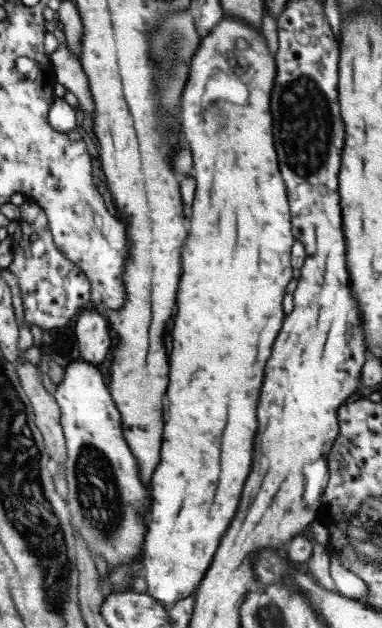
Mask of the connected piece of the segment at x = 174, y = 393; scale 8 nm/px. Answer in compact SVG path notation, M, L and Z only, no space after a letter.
M222 16L221 20L211 29L211 32L201 38L199 47L192 53L187 81L184 83L178 103L178 119L183 139L187 141L191 152L193 179L195 180L194 194L191 204L191 215L187 218L188 234L180 250L180 277L176 287L176 309L172 317L172 329L169 333L171 353L169 353L169 383L167 383L167 417L163 425L159 463L149 482L151 489L151 513L147 520L145 543L142 547L142 575L147 584L147 595L161 602L165 608L171 604L195 593L203 574L211 564L211 558L217 550L222 535L225 534L230 521L235 516L237 505L243 490L243 481L251 469L253 440L258 423L255 419L258 395L262 386L263 367L269 357L275 336L281 329L283 312L281 299L284 289L291 281L290 249L294 237L290 230L290 213L286 198L285 184L281 181L278 170L278 159L275 155L274 138L272 137L271 112L269 111L270 91L274 84L276 66L275 60L269 54L264 37L260 30L247 26L245 22Z

